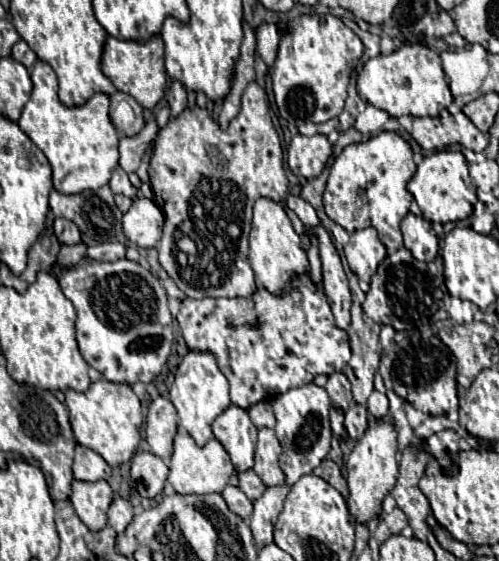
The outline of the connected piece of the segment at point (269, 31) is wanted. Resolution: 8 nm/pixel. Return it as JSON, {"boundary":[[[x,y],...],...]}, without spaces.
{"boundary":[[[261,23],[257,27],[257,53],[271,67],[277,57],[279,47],[279,29],[273,23]]]}

